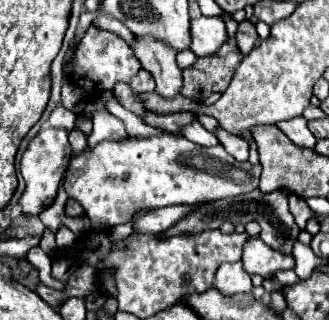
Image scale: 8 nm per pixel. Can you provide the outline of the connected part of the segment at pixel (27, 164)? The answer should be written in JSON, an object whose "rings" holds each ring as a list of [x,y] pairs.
{"rings":[[[45,128],[35,138],[31,138],[23,158],[21,158],[21,174],[25,178],[25,192],[21,196],[21,208],[23,214],[39,214],[43,210],[43,204],[47,200],[53,200],[57,196],[61,178],[67,170],[67,164],[71,160],[71,146],[67,140],[67,132],[61,128]]]}

